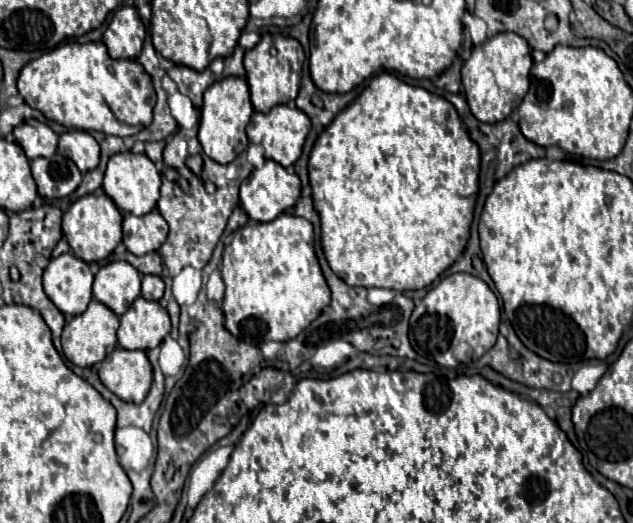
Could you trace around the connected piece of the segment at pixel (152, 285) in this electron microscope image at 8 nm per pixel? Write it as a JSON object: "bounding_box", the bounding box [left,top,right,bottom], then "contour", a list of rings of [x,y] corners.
{"bounding_box":[142,275,164,301],"contour":[[[142,275],[142,297],[158,301],[164,295],[164,281],[158,275]]]}

